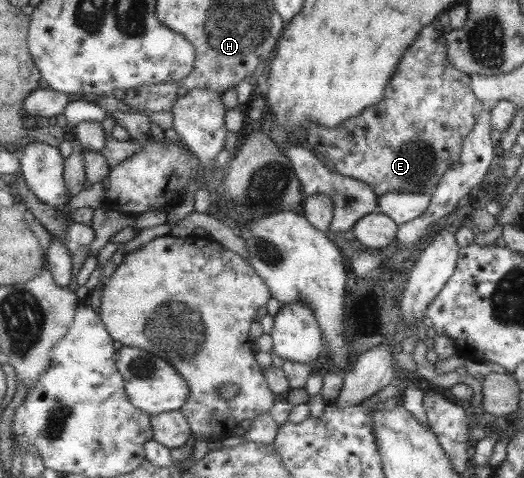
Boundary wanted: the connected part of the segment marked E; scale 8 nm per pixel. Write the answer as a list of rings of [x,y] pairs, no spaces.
[[[426,24],[402,54],[397,72],[386,84],[381,101],[368,106],[361,114],[347,118],[335,128],[308,124],[306,143],[318,155],[334,164],[337,172],[366,182],[377,196],[387,192],[424,192],[430,194],[440,182],[444,170],[459,156],[462,140],[473,128],[482,103],[471,92],[467,74],[455,70],[447,61],[443,31]]]

